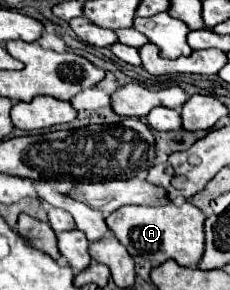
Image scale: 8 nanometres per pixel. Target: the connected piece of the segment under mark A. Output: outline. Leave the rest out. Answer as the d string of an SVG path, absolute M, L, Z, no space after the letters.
M185 202L181 206L175 204L123 206L111 212L105 218L105 222L131 256L143 256L147 260L157 260L157 262L165 262L173 258L187 268L199 266L199 260L203 256L203 246L205 246L205 230L203 230L205 214L191 202Z

